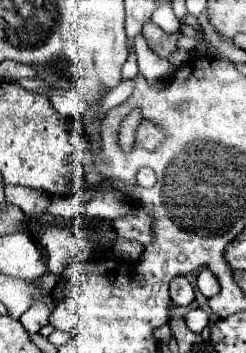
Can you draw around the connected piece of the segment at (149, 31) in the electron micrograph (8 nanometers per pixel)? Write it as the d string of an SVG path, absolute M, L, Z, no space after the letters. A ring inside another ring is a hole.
M147 22L147 24L143 26L143 36L145 36L149 48L151 48L157 56L167 58L167 56L175 50L175 44L177 44L179 32L177 32L177 34L167 34L167 32L159 30L155 24ZM159 32L161 32L161 34L159 34Z

